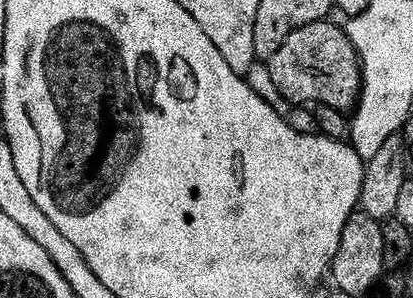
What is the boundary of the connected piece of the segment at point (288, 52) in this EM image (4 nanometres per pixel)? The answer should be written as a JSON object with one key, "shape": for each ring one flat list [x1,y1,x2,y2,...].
{"shape":[[334,20,308,24,292,32,292,36,284,40,284,48,280,48,280,52,276,52,276,56,270,59,268,69,272,84,276,84,280,96,284,96,291,104,317,104,350,112,357,107,358,100,362,97,362,61,358,59,356,48,345,29,341,25,337,26]]}

